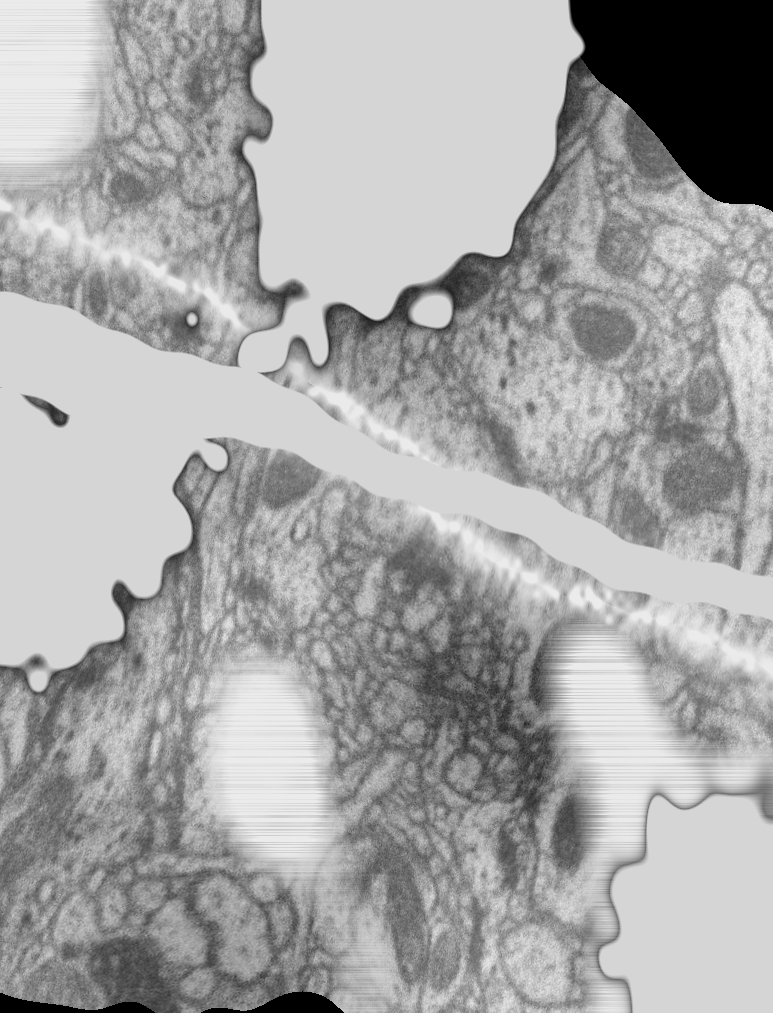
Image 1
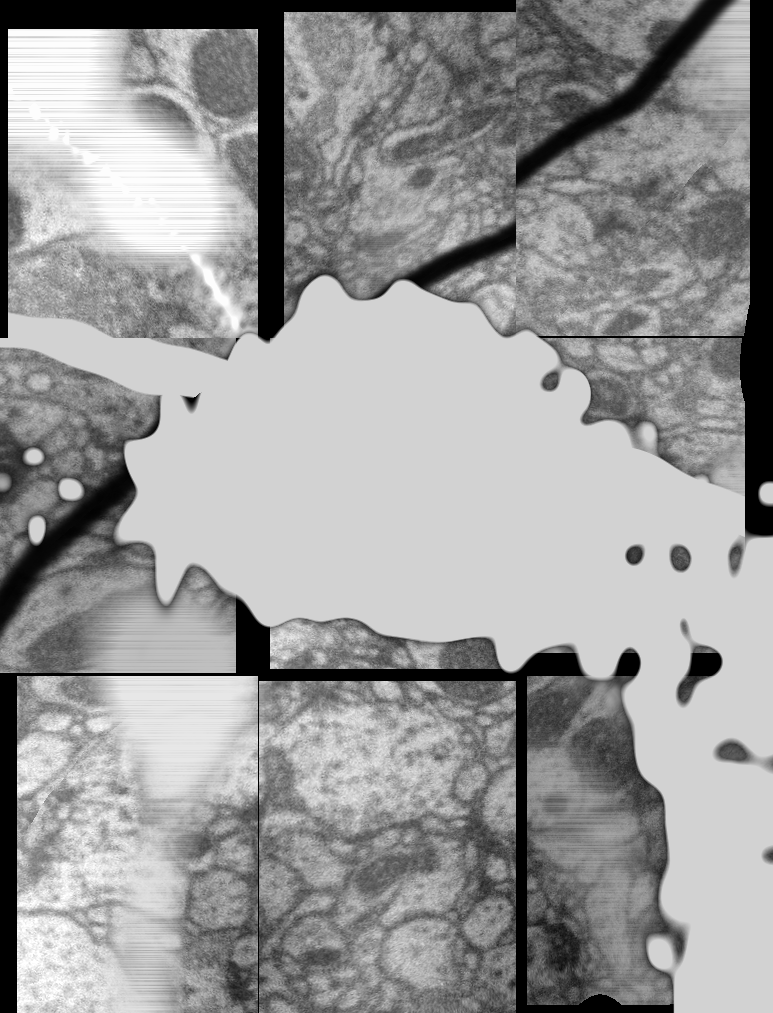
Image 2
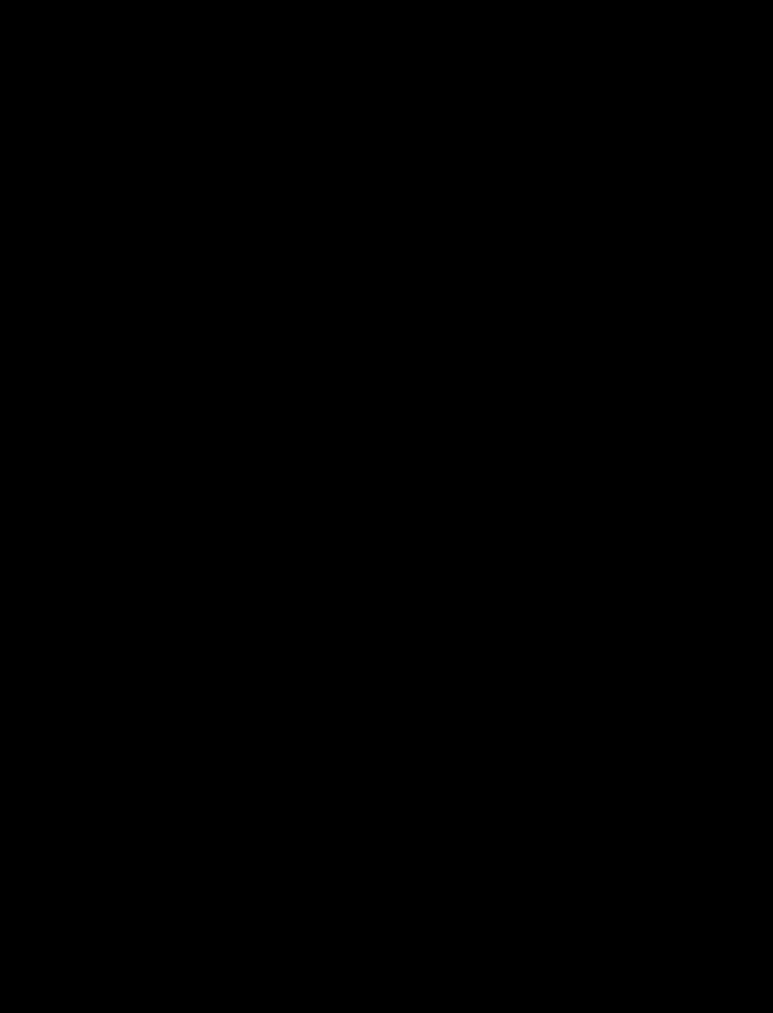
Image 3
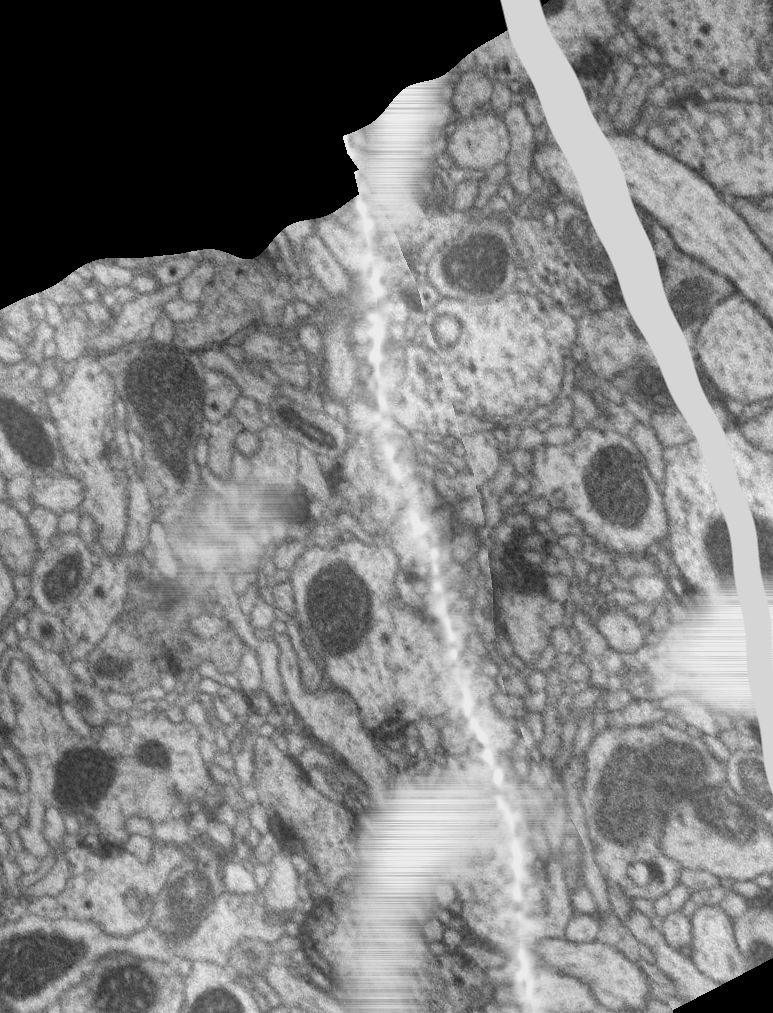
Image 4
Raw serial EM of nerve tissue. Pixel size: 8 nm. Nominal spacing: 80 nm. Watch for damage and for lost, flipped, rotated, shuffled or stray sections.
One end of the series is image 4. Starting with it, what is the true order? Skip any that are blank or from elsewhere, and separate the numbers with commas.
4, 1, 2

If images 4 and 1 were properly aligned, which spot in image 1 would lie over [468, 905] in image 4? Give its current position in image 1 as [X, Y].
[195, 783]

